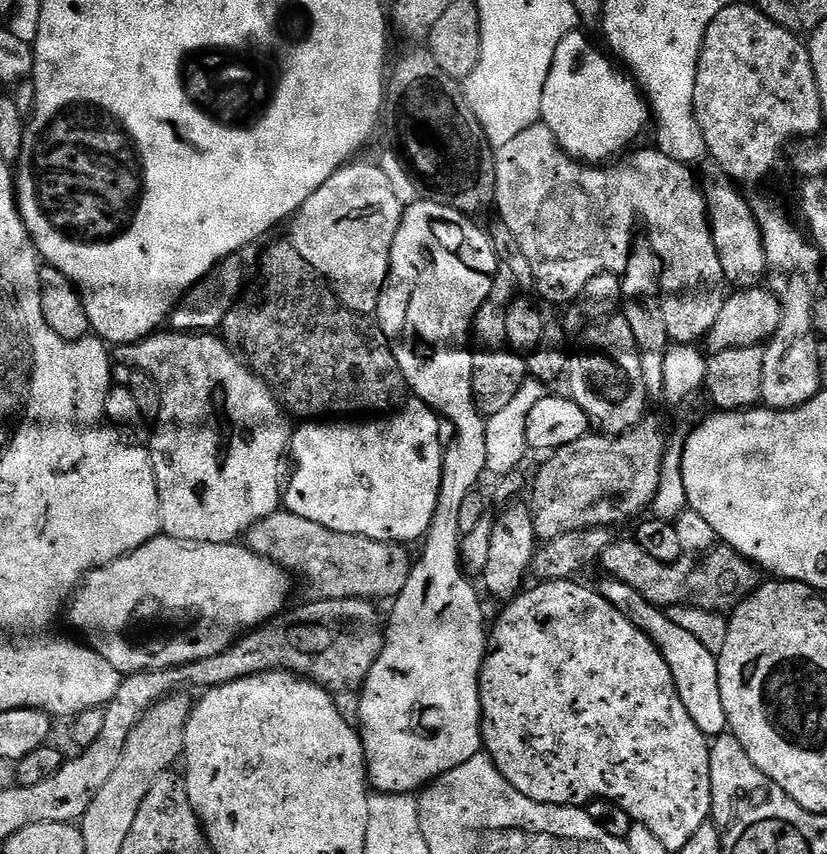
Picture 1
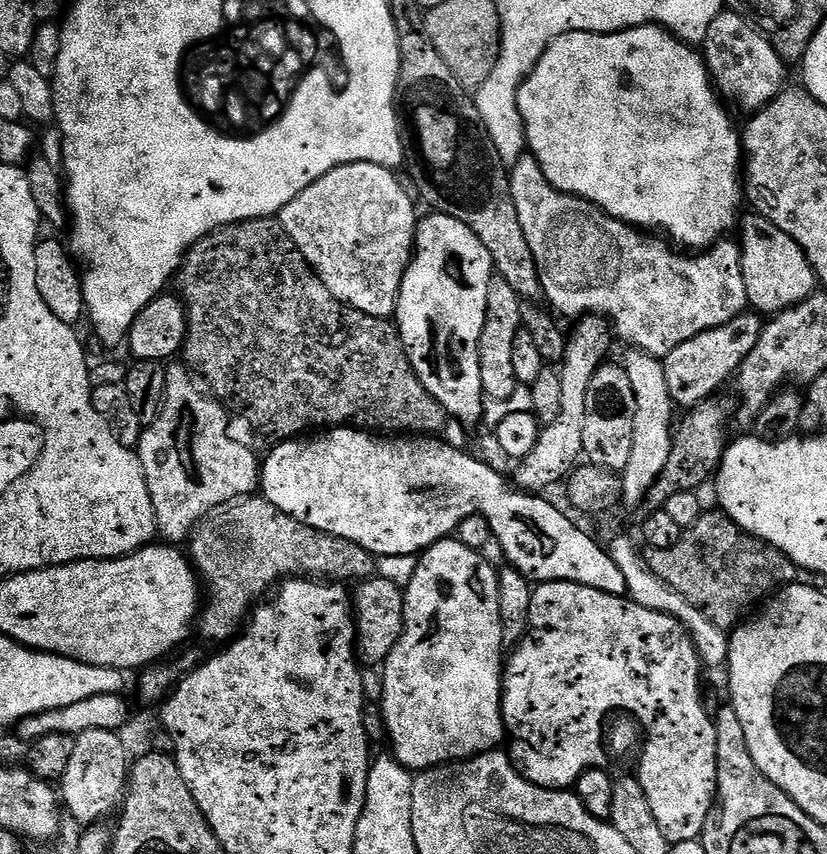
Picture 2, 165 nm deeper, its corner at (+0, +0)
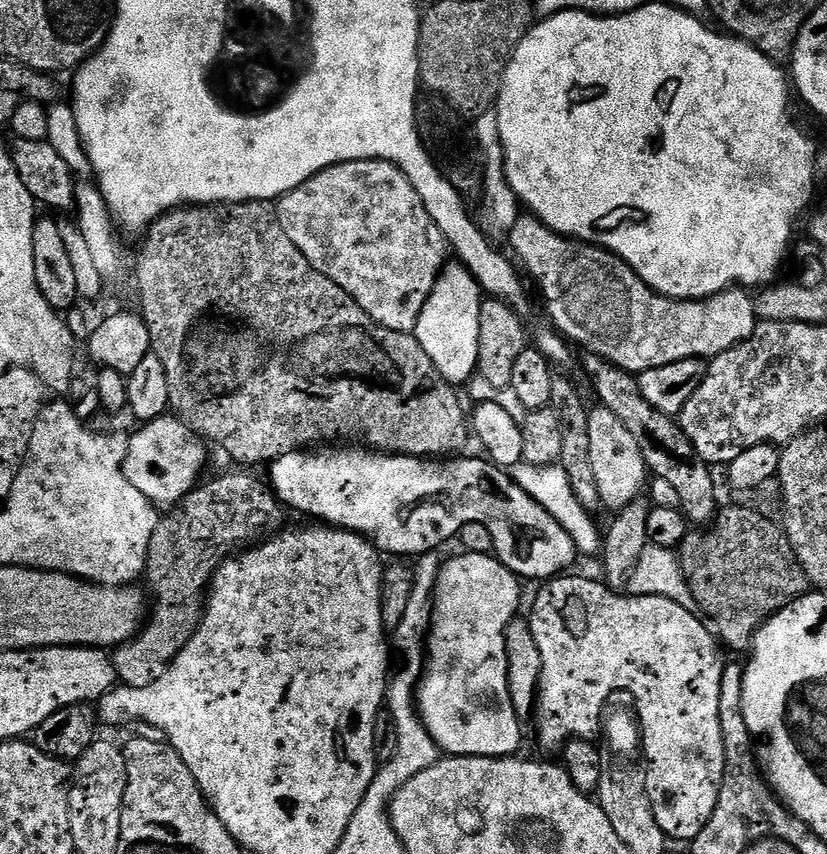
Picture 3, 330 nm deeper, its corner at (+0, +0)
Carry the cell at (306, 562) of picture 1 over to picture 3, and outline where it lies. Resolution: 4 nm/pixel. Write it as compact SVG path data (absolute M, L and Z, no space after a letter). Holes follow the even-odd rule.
M247 471L228 472L217 480L201 483L167 514L161 515L156 524L154 538L150 538L148 561L144 567L147 587L150 589L154 607L150 619L143 629L126 644L121 644L111 653L116 679L126 688L145 688L150 682L158 682L162 674L174 662L174 658L192 640L200 617L204 615L204 601L212 575L218 571L225 560L277 535L285 527L286 509L276 498L275 492L267 483L247 476Z

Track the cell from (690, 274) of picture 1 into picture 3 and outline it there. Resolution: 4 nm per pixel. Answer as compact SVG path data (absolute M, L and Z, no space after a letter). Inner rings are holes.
M522 214L517 218L514 230L510 233L511 240L512 248L516 251L515 259L528 267L529 274L536 279L544 295L544 304L552 319L551 327L573 345L581 344L585 353L606 358L627 372L639 374L683 360L707 361L749 339L757 326L753 297L739 286L726 288L705 300L672 300L668 296L660 296L650 286L646 286L646 282L642 282L636 271L622 262L622 258L597 245L559 236L531 214Z

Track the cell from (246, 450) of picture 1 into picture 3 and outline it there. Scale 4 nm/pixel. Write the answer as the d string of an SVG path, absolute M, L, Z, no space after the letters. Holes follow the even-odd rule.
M165 414L157 420L149 420L141 428L144 428L141 432L127 437L124 474L130 486L146 494L146 498L157 509L171 510L201 483L200 471L204 468L205 445L201 437L175 414Z

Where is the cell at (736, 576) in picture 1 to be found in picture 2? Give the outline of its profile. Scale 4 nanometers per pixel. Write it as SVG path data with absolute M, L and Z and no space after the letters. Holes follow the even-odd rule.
M719 510L705 511L698 518L696 525L685 531L678 546L670 546L670 550L648 548L646 559L648 569L655 576L662 578L662 582L666 582L666 586L678 590L678 594L682 594L686 598L686 602L690 602L690 606L694 606L706 619L714 622L716 628L721 630L735 629L741 623L740 615L747 608L754 607L756 603L759 605L761 601L771 597L777 590L797 583L798 580L796 563L786 554L782 554L782 550L770 546L757 536L750 536L747 532L743 532L729 516Z

